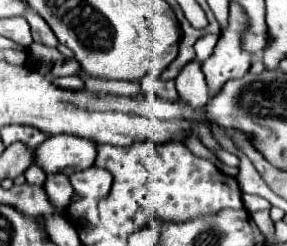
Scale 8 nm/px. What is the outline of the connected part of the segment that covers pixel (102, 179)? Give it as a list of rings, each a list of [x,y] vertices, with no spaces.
[[[91,166],[87,170],[79,170],[77,174],[71,174],[69,180],[71,180],[75,194],[89,196],[95,200],[105,198],[109,194],[111,182],[113,182],[109,170],[101,170],[97,166]]]

